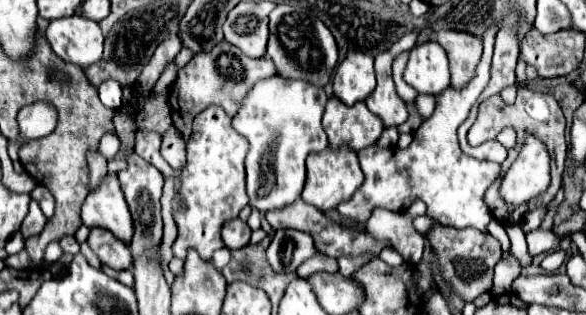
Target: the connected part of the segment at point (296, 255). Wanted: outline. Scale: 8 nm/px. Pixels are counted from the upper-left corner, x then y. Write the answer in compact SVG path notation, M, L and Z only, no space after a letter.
M279 229L267 249L267 259L277 273L295 273L313 255L317 255L313 237L297 229Z

